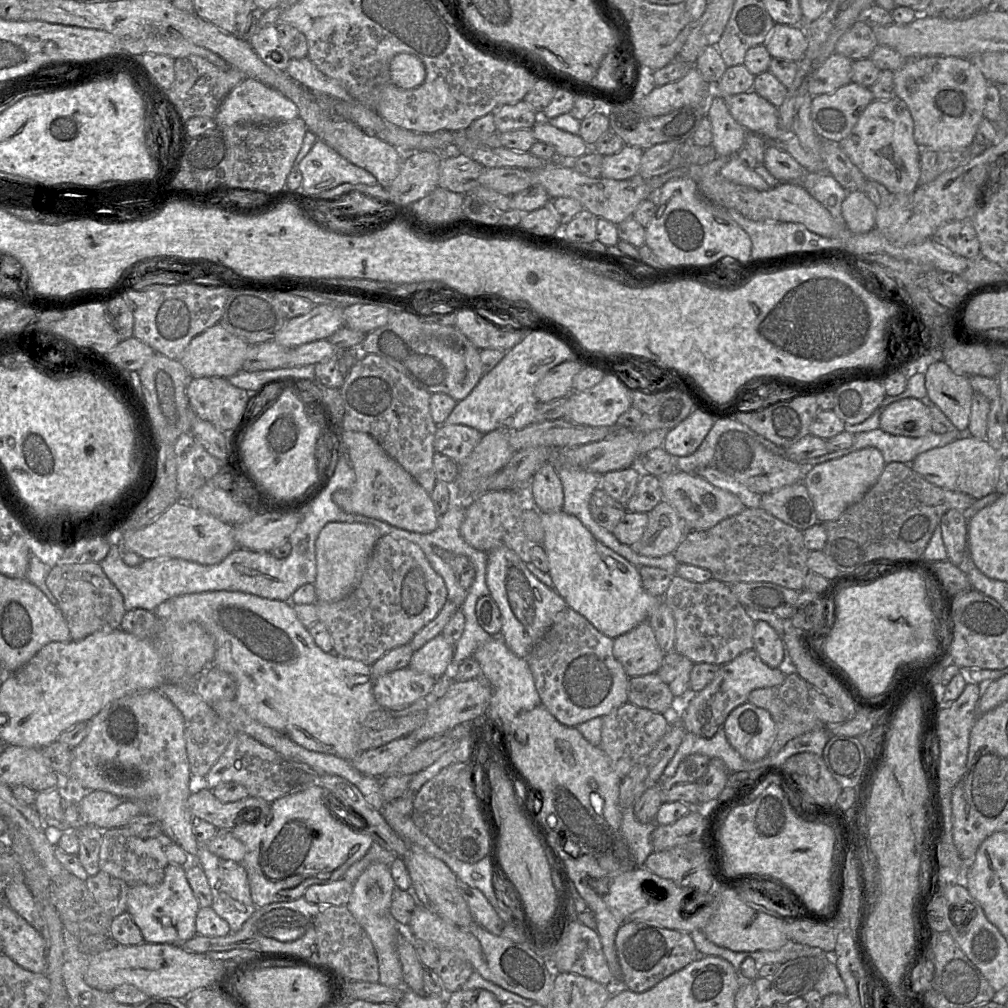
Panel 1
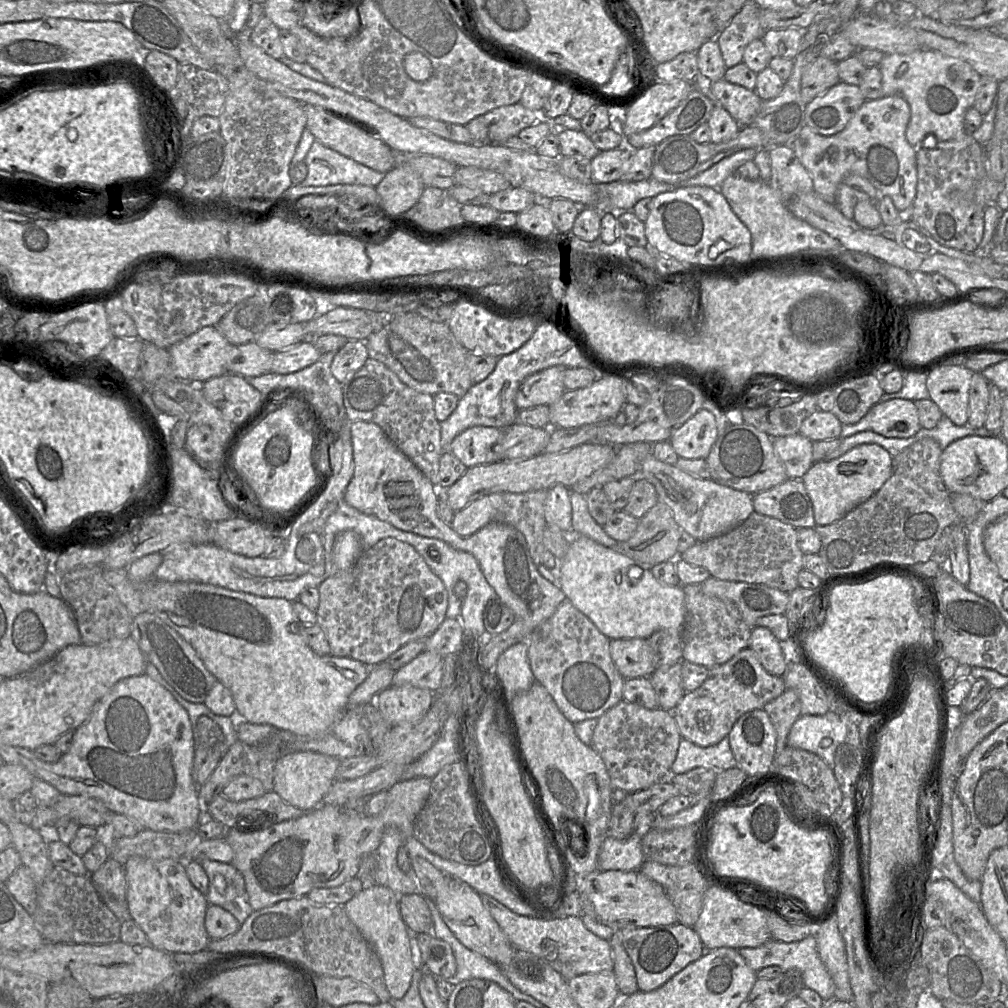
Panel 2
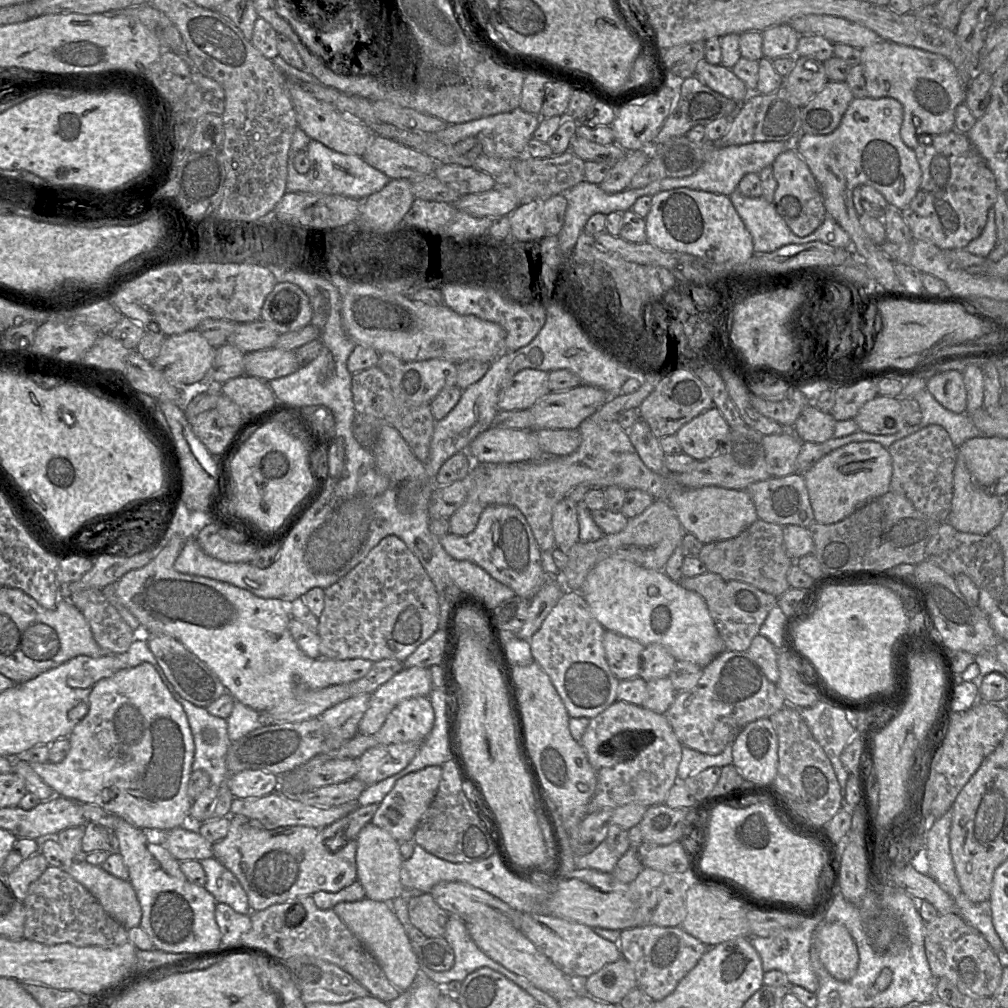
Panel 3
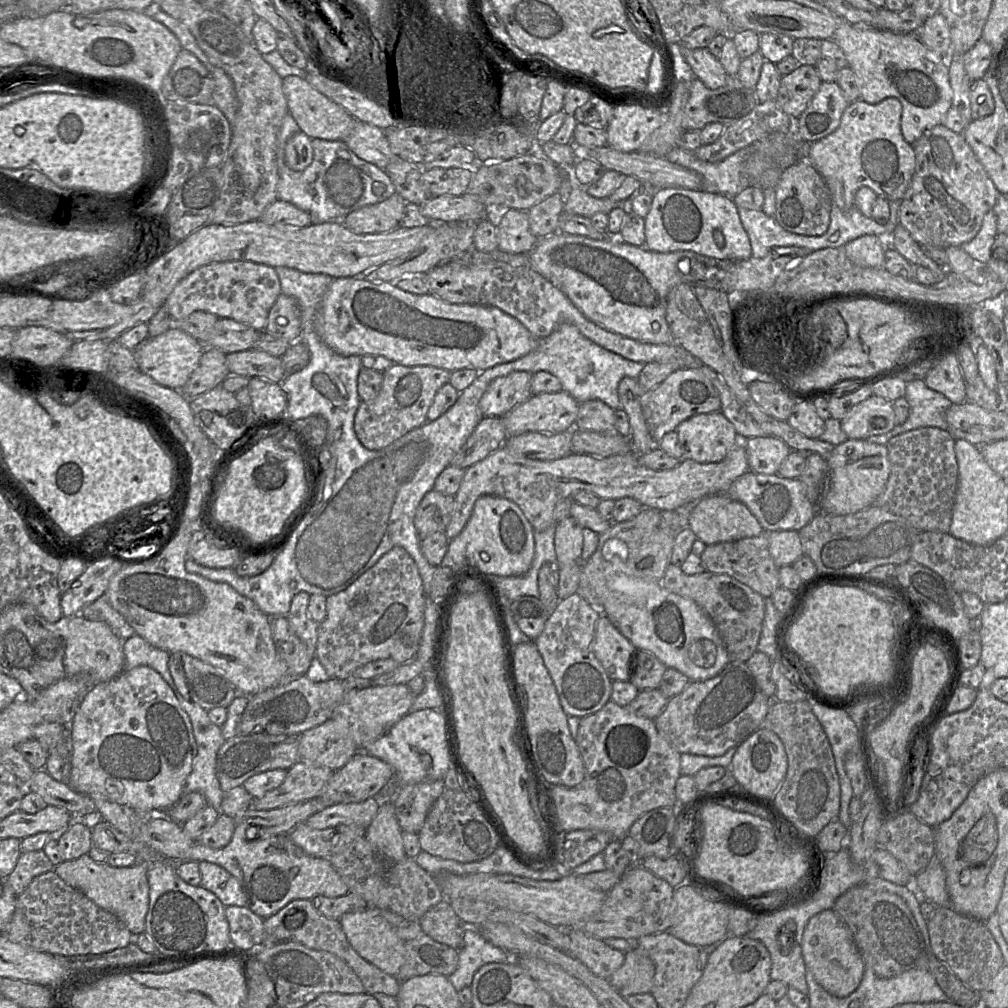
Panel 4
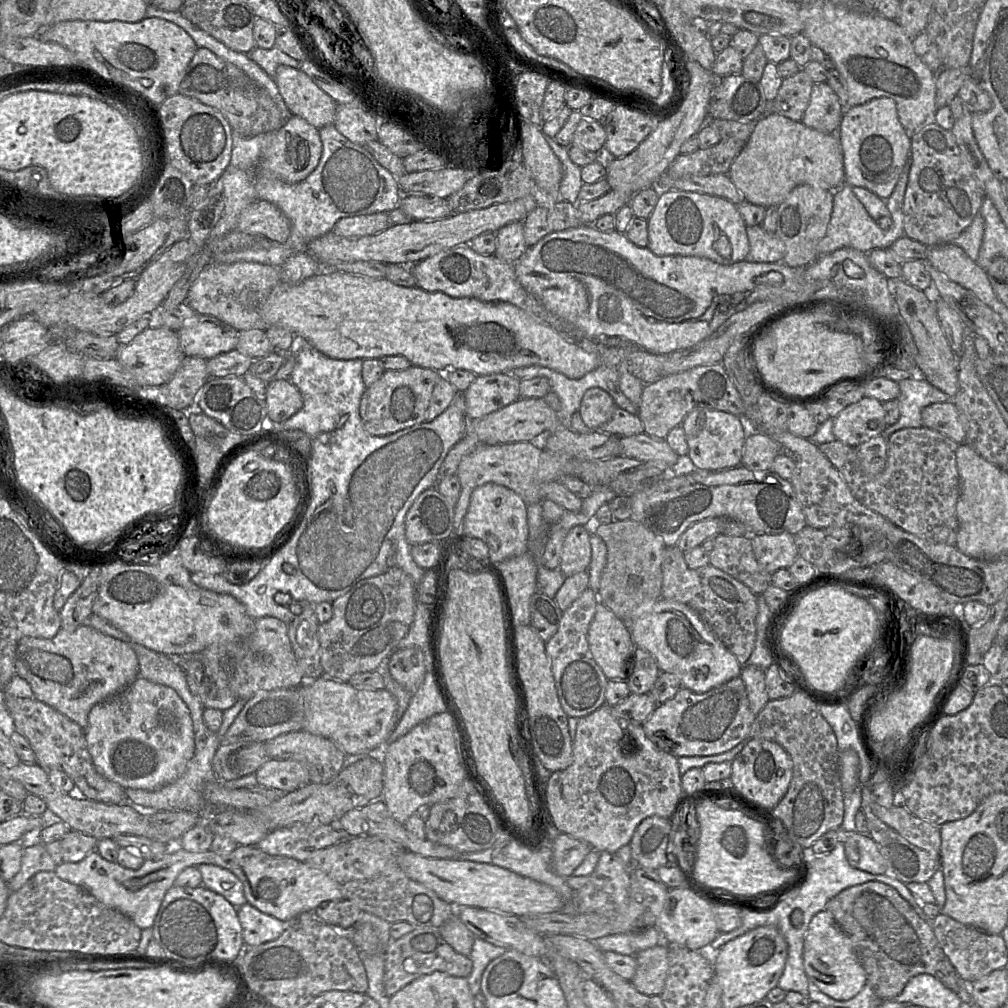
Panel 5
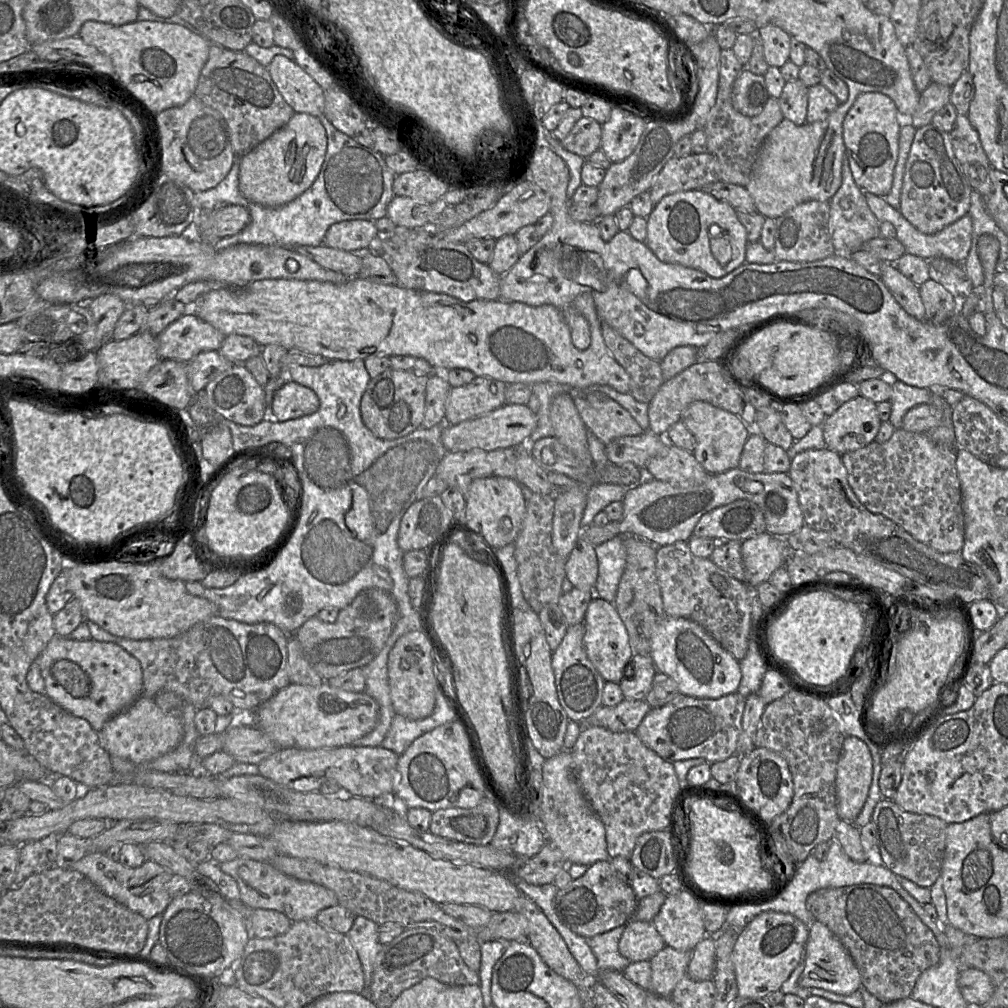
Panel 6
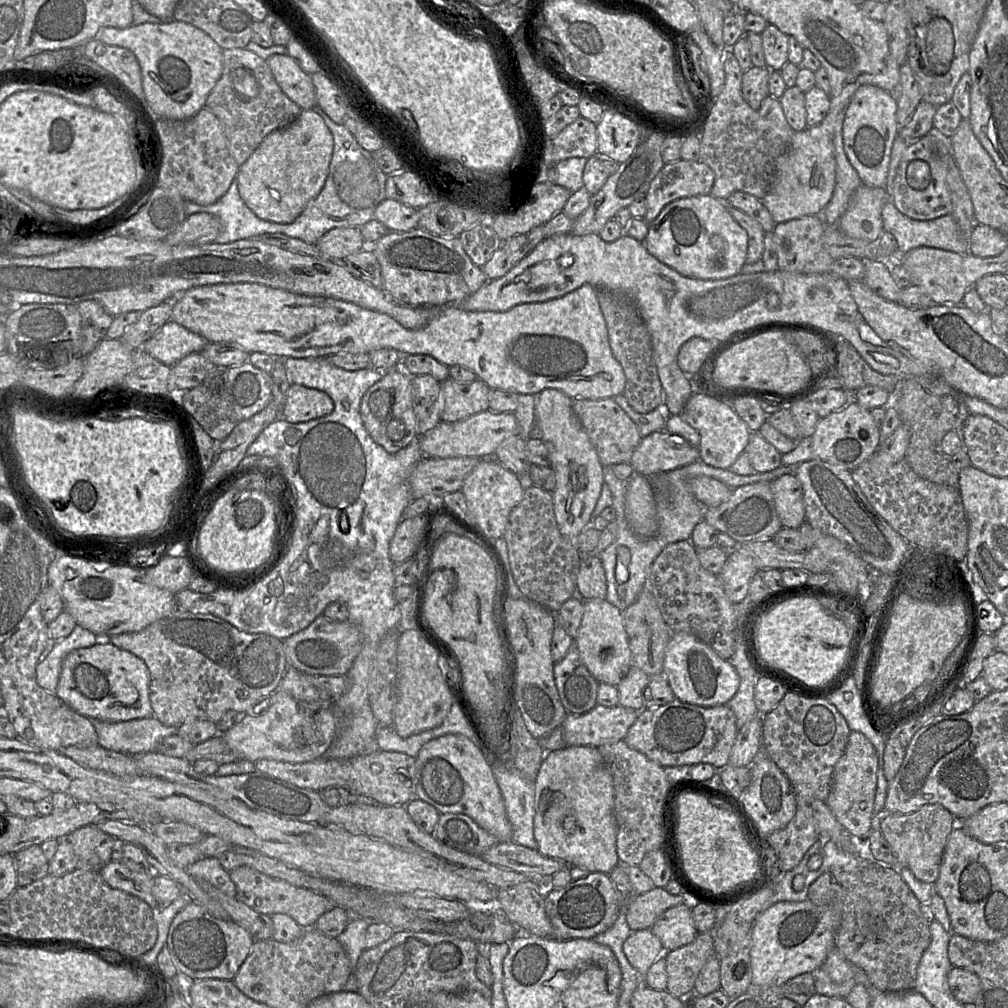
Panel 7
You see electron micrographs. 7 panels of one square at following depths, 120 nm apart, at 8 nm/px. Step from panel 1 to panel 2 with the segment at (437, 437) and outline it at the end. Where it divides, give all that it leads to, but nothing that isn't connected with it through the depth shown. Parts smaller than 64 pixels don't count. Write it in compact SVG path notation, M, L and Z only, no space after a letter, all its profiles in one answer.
M474 426L457 435L448 446L448 451L467 468L489 464L494 461L493 447L500 435L498 428Z

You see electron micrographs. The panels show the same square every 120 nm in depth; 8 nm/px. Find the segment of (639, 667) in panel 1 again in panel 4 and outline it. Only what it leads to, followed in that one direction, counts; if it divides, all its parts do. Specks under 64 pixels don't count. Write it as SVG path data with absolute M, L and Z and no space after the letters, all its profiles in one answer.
M604 614L596 622L592 649L612 681L630 681L638 649Z

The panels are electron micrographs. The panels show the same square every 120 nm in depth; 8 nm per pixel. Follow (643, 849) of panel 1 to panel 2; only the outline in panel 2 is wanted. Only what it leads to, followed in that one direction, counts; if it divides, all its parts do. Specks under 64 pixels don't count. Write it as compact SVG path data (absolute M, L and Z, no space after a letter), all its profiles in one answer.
M633 832L623 840L607 835L599 850L597 870L640 870L644 862L641 839Z

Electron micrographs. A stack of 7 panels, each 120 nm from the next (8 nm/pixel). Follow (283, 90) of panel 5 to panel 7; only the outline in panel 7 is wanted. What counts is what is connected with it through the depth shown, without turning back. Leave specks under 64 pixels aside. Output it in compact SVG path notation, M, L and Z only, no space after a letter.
M274 54L266 59L282 91L302 110L317 105L316 90L311 79L288 54Z

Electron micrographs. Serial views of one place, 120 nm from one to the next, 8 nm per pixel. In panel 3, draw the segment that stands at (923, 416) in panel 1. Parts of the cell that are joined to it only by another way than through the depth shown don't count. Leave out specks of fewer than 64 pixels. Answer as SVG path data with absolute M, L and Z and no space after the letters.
M877 395L866 402L853 418L858 430L875 435L891 435L907 424L900 399Z

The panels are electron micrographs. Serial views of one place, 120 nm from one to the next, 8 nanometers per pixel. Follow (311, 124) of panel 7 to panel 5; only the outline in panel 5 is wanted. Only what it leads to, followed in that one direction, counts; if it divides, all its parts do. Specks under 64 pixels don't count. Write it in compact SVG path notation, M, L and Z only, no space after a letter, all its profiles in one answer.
M290 116L277 130L266 133L267 144L257 168L261 174L270 174L284 182L294 184L303 181L317 167L322 155L319 129L298 116Z

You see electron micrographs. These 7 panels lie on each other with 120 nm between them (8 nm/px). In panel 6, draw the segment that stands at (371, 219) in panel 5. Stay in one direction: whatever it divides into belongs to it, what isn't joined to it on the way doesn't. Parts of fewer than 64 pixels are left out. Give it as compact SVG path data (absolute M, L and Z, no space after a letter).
M345 220L330 226L323 244L347 252L364 252L371 250L378 238L374 221Z

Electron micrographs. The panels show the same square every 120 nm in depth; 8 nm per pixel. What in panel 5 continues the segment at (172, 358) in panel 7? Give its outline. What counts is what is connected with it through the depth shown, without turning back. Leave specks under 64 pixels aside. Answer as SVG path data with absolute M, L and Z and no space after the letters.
M196 313L184 322L177 335L185 356L210 359L234 350L239 332L216 317Z

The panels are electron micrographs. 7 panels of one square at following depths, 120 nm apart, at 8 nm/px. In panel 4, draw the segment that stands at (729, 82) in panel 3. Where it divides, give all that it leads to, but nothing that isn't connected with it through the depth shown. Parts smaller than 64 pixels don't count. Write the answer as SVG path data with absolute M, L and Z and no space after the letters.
M682 49L682 55L687 61L694 73L695 77L699 79L709 89L717 89L725 85L729 76L722 65L708 49Z

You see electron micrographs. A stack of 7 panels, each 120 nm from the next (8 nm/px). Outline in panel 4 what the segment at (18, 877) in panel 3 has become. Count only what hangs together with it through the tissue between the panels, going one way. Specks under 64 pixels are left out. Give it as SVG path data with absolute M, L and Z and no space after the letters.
M43 849L21 853L12 873L7 877L16 896L22 894L30 882L54 869Z

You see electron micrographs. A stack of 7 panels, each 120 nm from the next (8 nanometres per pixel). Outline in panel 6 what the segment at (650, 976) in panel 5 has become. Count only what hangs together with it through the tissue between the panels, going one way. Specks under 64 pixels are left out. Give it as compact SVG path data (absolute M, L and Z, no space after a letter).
M665 946L652 959L649 991L670 997L678 982L687 974L691 952L678 951Z

